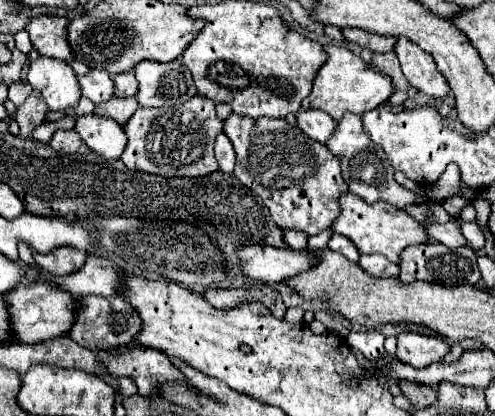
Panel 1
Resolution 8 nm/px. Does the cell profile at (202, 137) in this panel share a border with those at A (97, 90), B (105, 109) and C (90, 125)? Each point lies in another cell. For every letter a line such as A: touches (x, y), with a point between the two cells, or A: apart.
A: apart
B: touches (131, 115)
C: touches (127, 141)

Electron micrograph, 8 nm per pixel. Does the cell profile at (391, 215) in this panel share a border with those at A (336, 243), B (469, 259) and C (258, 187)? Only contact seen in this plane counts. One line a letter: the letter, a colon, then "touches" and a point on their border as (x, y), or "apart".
A: touches (349, 239)
B: touches (408, 246)
C: touches (340, 208)

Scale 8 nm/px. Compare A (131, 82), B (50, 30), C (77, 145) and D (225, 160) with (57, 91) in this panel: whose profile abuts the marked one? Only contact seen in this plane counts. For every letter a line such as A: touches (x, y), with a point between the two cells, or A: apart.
A: apart
B: touches (54, 57)
C: apart
D: apart

